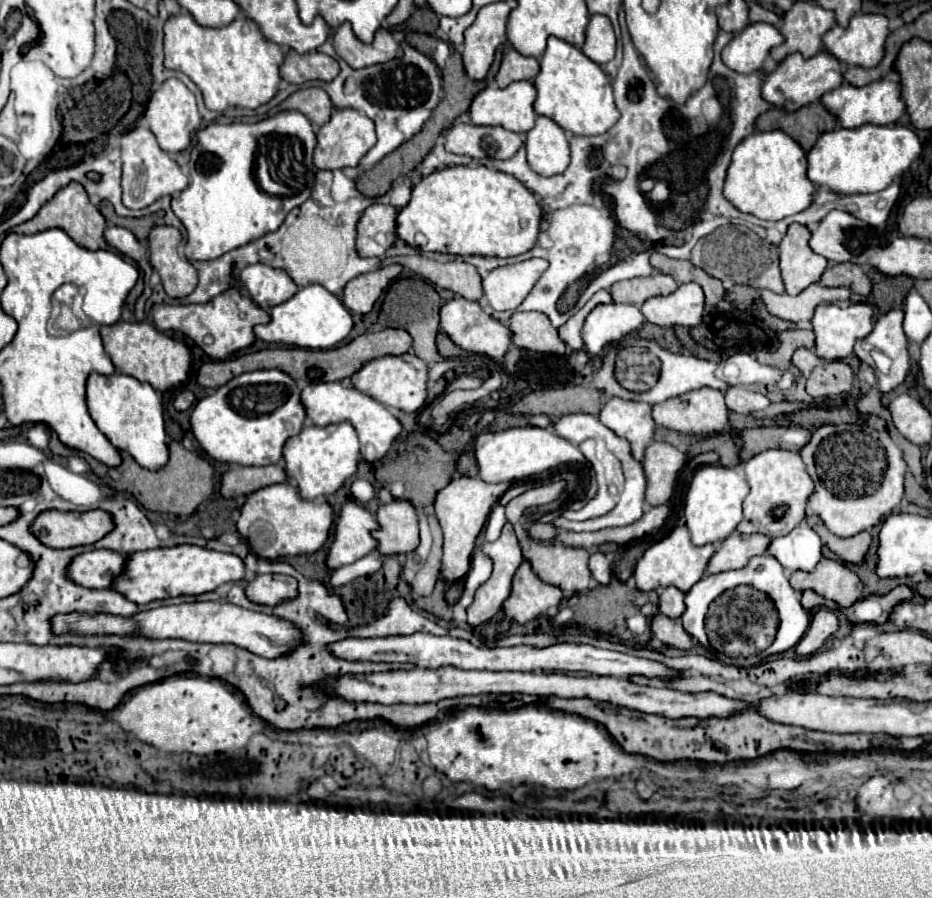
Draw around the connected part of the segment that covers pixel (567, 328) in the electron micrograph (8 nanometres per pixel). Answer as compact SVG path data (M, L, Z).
M597 291L565 325L561 325L561 327L557 329L561 341L569 347L569 351L579 351L579 349L583 349L581 329L583 329L585 317L587 317L599 303L611 303L611 301L613 301L613 299L611 299L609 291Z

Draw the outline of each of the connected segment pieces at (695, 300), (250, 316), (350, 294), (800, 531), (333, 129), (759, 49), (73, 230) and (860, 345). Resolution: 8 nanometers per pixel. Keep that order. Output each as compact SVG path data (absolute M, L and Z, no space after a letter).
M689 281L689 283L679 285L677 291L669 295L647 299L641 307L641 313L645 315L647 321L655 325L693 327L701 323L703 305L705 305L703 289L697 283Z
M233 283L225 293L219 293L217 297L213 297L213 301L207 301L205 305L155 305L153 319L157 329L181 331L191 337L211 359L221 361L235 351L249 347L255 341L253 327L257 323L267 323L269 313L255 305L253 299L239 287L239 283Z
M389 265L351 279L343 291L343 305L353 313L369 313L383 289L399 277L401 271L401 265Z
M799 523L789 535L771 539L767 555L775 557L787 571L813 571L821 559L821 539L805 523Z
M337 109L331 119L317 131L317 147L313 151L313 163L319 169L343 169L355 167L359 159L375 145L375 125L367 115L361 115L355 109Z
M751 23L725 45L721 59L737 73L755 73L761 69L771 47L781 43L783 35L777 27L769 23Z
M69 183L67 187L59 189L55 193L55 197L51 201L47 201L39 213L29 221L29 235L45 231L45 229L63 229L75 243L79 243L85 249L97 251L97 249L111 249L107 245L107 241L103 239L103 231L105 231L105 217L99 213L99 209L95 205L91 205L83 185L79 183Z
M889 311L875 323L873 331L855 343L855 355L871 365L871 351L883 351L891 357L893 365L887 375L877 375L877 387L881 393L893 391L901 385L909 373L909 353L907 353L907 337L901 327L903 311Z

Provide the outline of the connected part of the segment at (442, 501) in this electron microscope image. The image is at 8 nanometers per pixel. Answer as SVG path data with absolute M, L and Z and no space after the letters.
M455 477L441 493L435 497L435 515L439 519L439 525L443 529L443 559L441 559L441 575L445 581L453 583L467 575L469 563L471 563L471 551L475 537L483 529L491 507L497 503L497 499L509 489L509 483L485 483L481 479L473 477Z

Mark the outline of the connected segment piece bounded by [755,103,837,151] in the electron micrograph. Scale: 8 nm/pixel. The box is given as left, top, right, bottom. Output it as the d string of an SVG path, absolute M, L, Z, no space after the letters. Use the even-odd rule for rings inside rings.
M821 103L805 105L795 113L785 113L781 109L771 107L769 111L761 113L755 121L757 131L781 129L789 137L793 137L805 151L815 145L821 133L833 131L835 125L837 125L837 119Z

